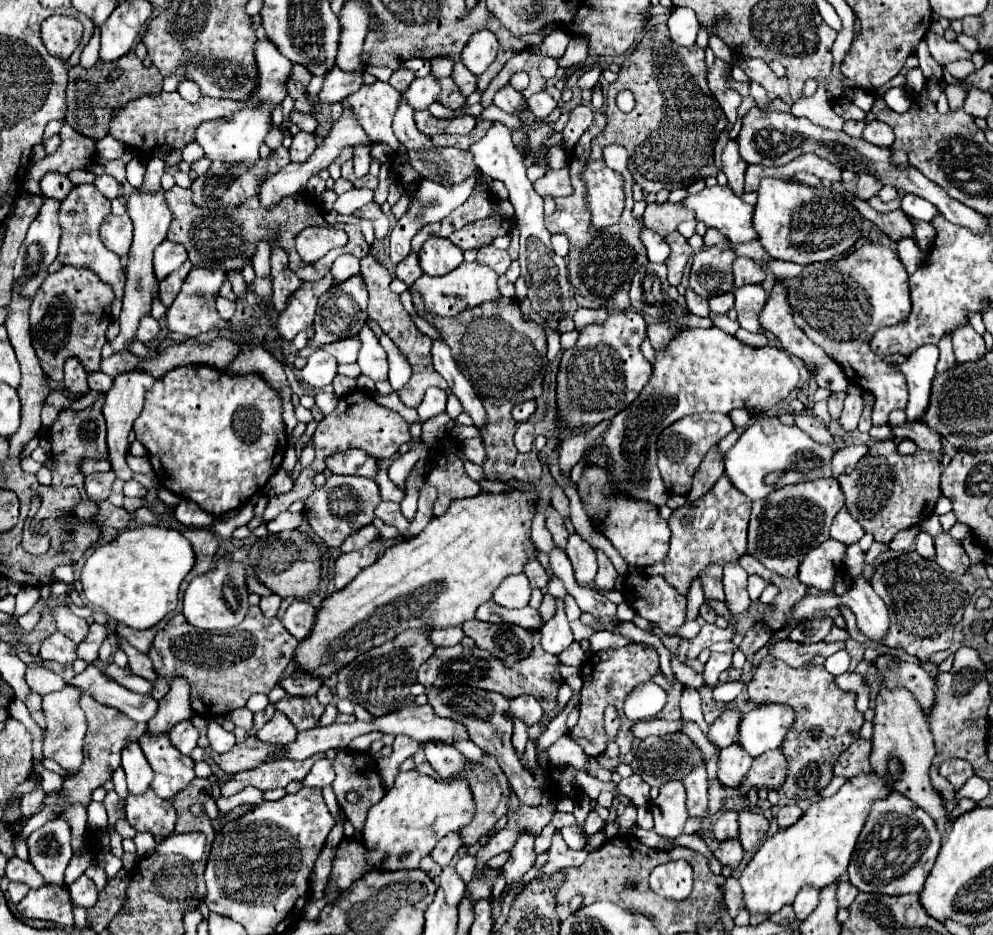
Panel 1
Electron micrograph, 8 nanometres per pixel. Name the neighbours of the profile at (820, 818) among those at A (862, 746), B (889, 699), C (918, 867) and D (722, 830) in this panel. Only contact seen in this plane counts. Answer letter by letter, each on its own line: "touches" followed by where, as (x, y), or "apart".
A: touches (858, 774)
B: touches (878, 772)
C: touches (863, 827)
D: apart

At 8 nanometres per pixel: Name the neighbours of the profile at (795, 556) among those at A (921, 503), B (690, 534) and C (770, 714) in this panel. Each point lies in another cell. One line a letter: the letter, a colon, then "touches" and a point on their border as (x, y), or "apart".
A: touches (841, 490)
B: touches (748, 528)
C: apart

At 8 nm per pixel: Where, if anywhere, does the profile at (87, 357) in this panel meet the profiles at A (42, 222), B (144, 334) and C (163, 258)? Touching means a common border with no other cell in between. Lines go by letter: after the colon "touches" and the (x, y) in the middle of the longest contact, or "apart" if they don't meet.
A: touches (40, 286)
B: apart
C: apart

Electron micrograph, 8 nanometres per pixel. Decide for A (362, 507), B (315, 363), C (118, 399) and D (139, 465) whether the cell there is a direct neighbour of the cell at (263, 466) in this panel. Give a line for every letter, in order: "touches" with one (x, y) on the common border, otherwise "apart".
A: apart
B: apart
C: touches (143, 403)
D: touches (150, 462)

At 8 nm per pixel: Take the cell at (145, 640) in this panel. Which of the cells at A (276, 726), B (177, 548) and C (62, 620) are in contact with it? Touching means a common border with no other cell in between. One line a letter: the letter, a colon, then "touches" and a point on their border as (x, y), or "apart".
A: apart
B: touches (137, 629)
C: apart

